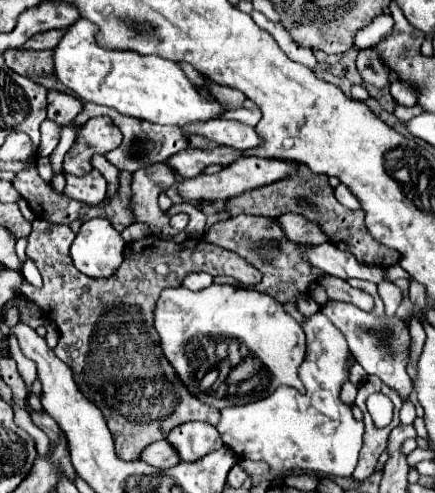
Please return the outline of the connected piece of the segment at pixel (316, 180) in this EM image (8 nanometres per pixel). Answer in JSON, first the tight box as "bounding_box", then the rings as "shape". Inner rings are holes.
{"bounding_box":[224,165,400,267],"shape":[[[298,165],[298,171],[294,171],[292,175],[286,175],[284,179],[278,179],[266,187],[258,187],[252,191],[244,191],[236,197],[230,197],[226,201],[224,211],[230,217],[236,217],[240,213],[248,213],[248,215],[264,215],[264,217],[272,217],[272,219],[278,219],[282,213],[296,211],[296,213],[304,215],[308,221],[314,221],[338,249],[350,251],[360,263],[390,267],[390,265],[398,263],[398,259],[400,259],[398,251],[388,249],[386,245],[374,241],[374,237],[370,237],[370,233],[366,233],[366,225],[362,221],[362,211],[360,209],[352,211],[352,209],[346,209],[344,205],[340,205],[334,197],[334,189],[328,183],[328,177],[312,173],[306,165]],[[298,201],[308,201],[314,207],[302,209]]]}

